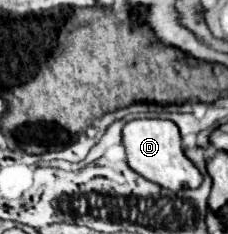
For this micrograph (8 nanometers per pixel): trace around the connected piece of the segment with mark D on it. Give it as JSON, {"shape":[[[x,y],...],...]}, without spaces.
{"shape":[[[145,118],[127,122],[123,128],[123,144],[127,148],[127,162],[129,166],[145,176],[147,180],[165,186],[173,192],[183,188],[199,188],[203,182],[203,174],[199,168],[187,158],[181,144],[181,132],[175,122],[161,120],[161,118]]]}

